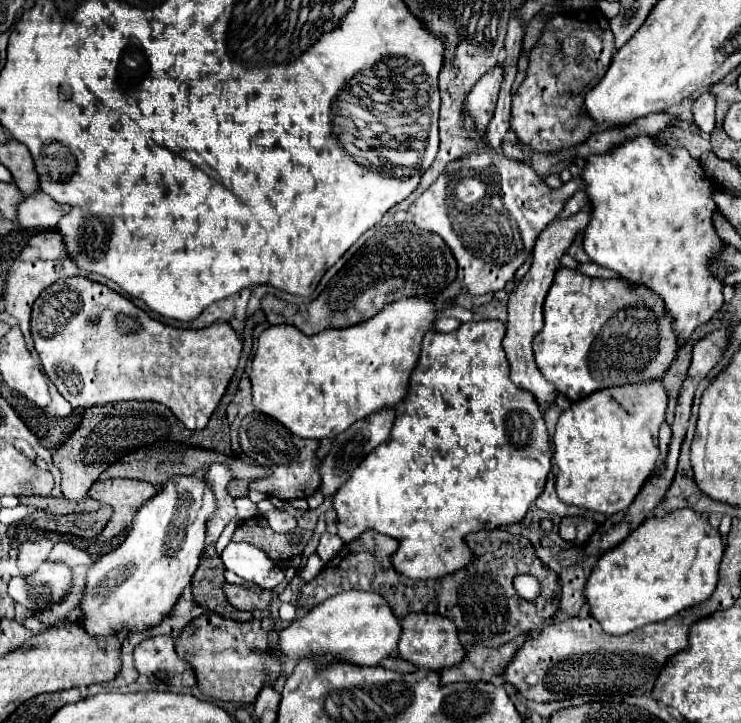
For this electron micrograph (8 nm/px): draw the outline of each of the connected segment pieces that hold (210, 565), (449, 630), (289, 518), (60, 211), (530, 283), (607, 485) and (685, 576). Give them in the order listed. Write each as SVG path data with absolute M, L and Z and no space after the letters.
M209 549L209 557L203 557L203 561L201 561L201 565L199 565L199 569L193 577L193 597L195 597L195 601L209 611L217 611L219 615L239 619L239 621L249 621L251 613L237 611L227 601L227 597L221 589L223 581L225 581L223 563L217 557L215 549Z
M409 613L401 619L401 639L397 645L397 655L413 663L415 667L427 671L441 671L445 667L457 665L465 657L465 651L459 643L455 625L447 617L431 613Z
M269 511L265 513L267 521L269 521L269 527L277 533L291 533L297 529L297 521L293 515L289 513L283 513L283 511Z
M35 191L33 195L25 197L23 203L17 205L15 219L23 229L41 231L41 229L55 229L55 225L65 213L69 213L67 205L55 203L43 191Z
M585 205L579 213L567 217L567 219L555 219L537 239L535 247L533 247L533 261L531 261L531 269L527 271L527 275L517 283L515 291L509 295L509 303L507 303L507 335L503 339L503 349L507 353L509 365L511 365L511 381L517 387L523 387L527 391L531 391L535 395L535 399L539 401L541 409L547 409L551 405L551 401L555 399L555 385L549 383L541 371L535 365L535 357L531 351L531 341L537 335L537 331L543 329L543 299L553 283L555 271L561 265L561 257L565 255L567 247L571 247L571 243L575 241L575 237L579 233L585 231L585 227L589 225L591 219L591 205Z
M661 379L607 387L573 401L557 421L555 463L559 465L557 495L565 505L615 515L627 509L651 477L659 459L657 435L665 421L667 389Z
M679 509L667 513L665 517L649 517L635 531L631 531L627 539L605 551L591 569L583 589L589 615L595 617L609 635L625 635L647 623L665 621L679 611L705 601L713 593L719 579L717 575L723 551L725 545L719 537L719 531L711 529L711 525L691 509Z

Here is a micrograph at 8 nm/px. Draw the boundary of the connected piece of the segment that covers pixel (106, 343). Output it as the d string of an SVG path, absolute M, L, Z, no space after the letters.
M57 281L53 283L51 287L47 287L37 303L33 305L33 313L31 313L31 335L33 335L33 341L35 341L35 349L41 357L41 365L45 369L45 373L49 375L49 379L53 381L53 385L57 387L57 391L71 403L73 409L87 409L87 407L93 407L93 405L105 405L105 403L117 403L117 401L157 401L165 407L169 407L173 411L173 415L187 427L187 429L203 429L211 417L211 413L215 411L215 407L219 405L235 369L237 369L237 363L239 363L239 357L241 357L241 341L239 337L235 335L235 331L231 329L229 323L225 321L217 321L205 329L173 329L169 325L163 325L159 321L151 321L151 317L145 313L145 311L139 311L137 307L133 309L103 309L101 315L95 315L93 309L71 309L73 305L71 303L81 303L77 297L71 297L71 295L77 295L77 293L71 293L69 289L69 281Z

